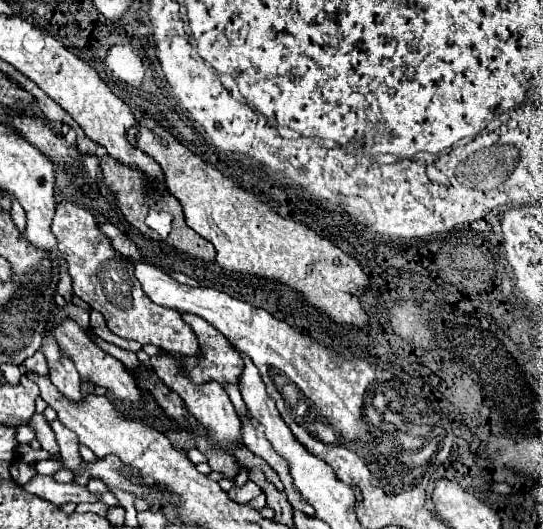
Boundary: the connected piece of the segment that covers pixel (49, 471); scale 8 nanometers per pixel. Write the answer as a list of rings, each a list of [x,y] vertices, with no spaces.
[[[43,459],[43,461],[37,461],[33,467],[41,475],[53,475],[59,469],[59,463],[53,461],[53,459]]]

